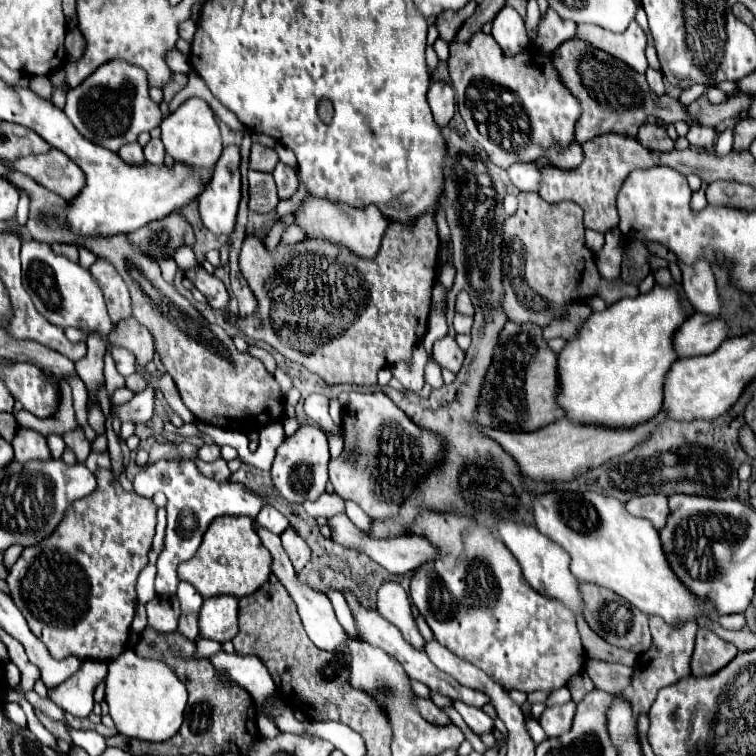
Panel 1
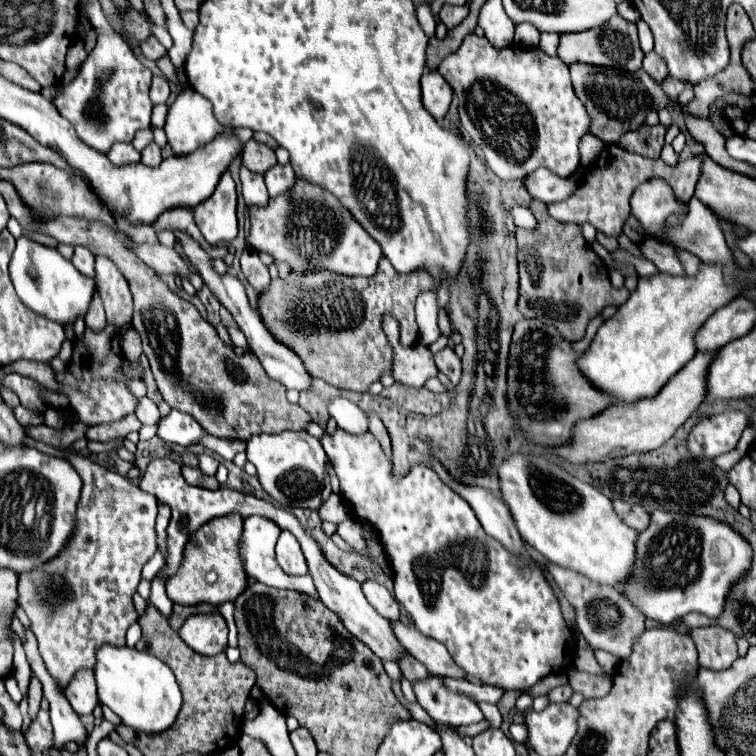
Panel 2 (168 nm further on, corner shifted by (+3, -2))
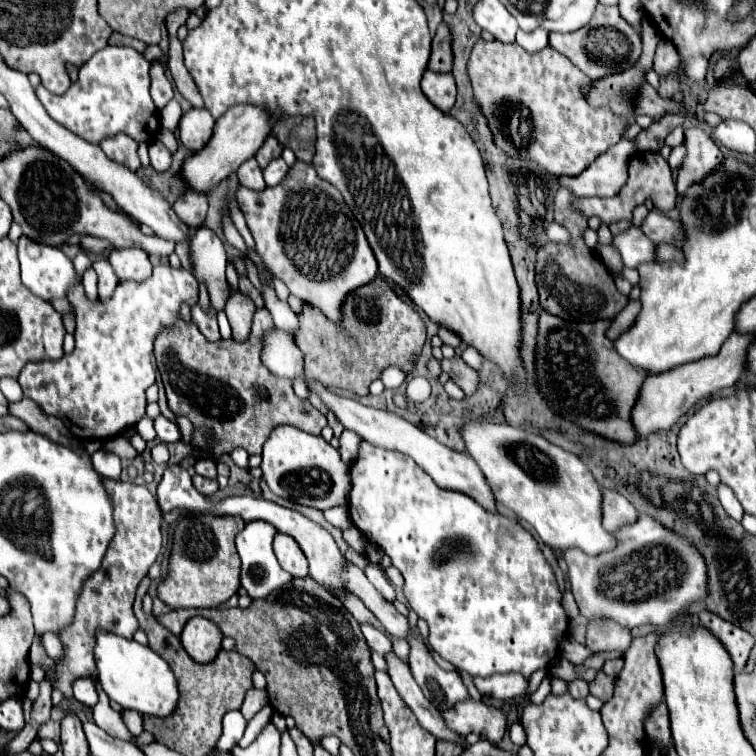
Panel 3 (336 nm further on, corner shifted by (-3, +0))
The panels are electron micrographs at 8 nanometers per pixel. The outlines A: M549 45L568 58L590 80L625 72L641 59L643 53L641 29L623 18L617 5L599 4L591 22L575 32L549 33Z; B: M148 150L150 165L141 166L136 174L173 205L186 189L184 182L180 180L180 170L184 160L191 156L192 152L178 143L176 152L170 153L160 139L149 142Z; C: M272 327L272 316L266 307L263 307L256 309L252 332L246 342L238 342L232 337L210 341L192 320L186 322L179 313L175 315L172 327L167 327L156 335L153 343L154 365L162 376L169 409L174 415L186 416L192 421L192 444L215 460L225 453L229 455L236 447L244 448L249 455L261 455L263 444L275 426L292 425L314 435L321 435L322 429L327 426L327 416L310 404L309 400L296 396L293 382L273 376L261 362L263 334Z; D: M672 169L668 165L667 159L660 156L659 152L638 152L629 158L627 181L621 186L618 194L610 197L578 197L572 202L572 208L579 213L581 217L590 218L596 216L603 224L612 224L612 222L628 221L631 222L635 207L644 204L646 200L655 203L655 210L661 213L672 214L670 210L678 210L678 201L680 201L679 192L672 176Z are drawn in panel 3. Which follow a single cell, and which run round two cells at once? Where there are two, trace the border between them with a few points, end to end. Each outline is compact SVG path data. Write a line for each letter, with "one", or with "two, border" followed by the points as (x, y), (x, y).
A: one
B: two, border (173, 153), (169, 167), (162, 172), (154, 169), (150, 163)
C: one
D: one

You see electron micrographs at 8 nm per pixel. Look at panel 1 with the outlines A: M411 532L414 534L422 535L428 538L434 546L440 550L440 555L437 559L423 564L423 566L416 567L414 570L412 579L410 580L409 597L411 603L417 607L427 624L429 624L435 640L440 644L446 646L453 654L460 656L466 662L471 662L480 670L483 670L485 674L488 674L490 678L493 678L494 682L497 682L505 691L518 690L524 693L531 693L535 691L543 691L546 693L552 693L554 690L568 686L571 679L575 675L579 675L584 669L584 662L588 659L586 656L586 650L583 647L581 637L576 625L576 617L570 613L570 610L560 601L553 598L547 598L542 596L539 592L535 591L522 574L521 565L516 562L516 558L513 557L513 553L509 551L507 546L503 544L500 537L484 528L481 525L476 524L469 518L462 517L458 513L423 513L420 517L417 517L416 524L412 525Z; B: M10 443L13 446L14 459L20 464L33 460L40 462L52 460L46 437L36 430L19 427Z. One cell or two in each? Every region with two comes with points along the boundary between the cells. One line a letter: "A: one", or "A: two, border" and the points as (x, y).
A: one
B: one

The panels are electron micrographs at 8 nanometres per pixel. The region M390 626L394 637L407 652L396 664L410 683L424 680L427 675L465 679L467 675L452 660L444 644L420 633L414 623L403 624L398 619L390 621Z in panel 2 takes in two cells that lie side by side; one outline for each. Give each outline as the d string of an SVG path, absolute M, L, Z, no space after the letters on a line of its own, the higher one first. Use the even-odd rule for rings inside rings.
M401 619L390 621L396 640L416 661L420 661L429 675L465 679L467 676L457 662L452 660L448 649L441 642L429 638L414 626L403 624Z
M408 653L402 655L401 658L398 658L396 664L400 667L402 675L407 678L410 683L424 680L424 678L429 675L426 667L424 667L420 661L416 661L415 658Z

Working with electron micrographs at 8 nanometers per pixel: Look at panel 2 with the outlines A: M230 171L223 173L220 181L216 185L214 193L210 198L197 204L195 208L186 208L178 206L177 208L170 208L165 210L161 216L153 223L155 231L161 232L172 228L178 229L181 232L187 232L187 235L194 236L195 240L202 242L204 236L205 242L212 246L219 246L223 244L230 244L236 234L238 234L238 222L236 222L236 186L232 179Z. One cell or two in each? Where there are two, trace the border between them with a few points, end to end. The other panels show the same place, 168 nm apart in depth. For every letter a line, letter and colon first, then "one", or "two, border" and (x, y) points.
A: two, border (193, 208), (194, 223), (202, 235)

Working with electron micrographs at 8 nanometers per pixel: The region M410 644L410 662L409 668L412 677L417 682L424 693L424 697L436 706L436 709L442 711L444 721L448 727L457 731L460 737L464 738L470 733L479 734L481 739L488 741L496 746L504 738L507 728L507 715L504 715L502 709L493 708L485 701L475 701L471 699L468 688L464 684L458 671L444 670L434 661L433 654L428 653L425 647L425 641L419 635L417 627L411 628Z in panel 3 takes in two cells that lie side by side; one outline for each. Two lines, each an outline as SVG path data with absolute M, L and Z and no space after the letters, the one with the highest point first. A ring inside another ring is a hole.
M417 627L411 628L411 637L409 639L410 644L410 662L409 668L412 673L412 677L417 682L420 689L424 693L424 697L428 701L436 706L436 709L440 711L446 711L458 704L458 702L465 702L468 699L471 699L470 694L468 693L468 688L464 684L460 673L458 671L448 671L444 670L439 666L437 662L434 661L433 654L428 653L425 647L425 641L419 635L419 630Z
M468 699L458 702L451 709L442 711L448 727L464 738L470 733L479 734L481 739L496 746L504 738L507 728L507 715L502 709L493 708L485 701Z

